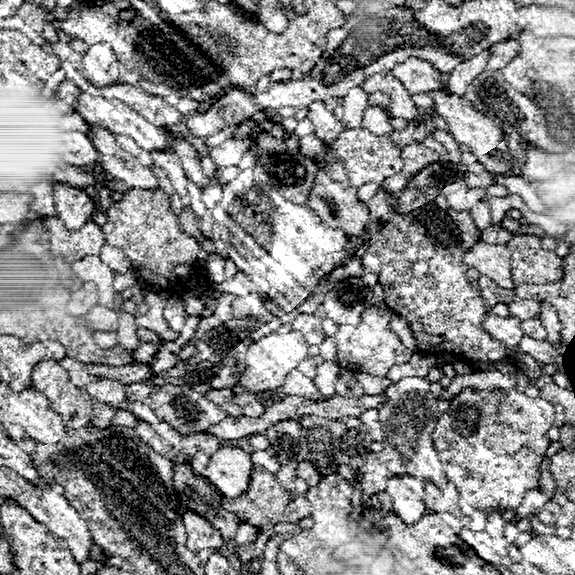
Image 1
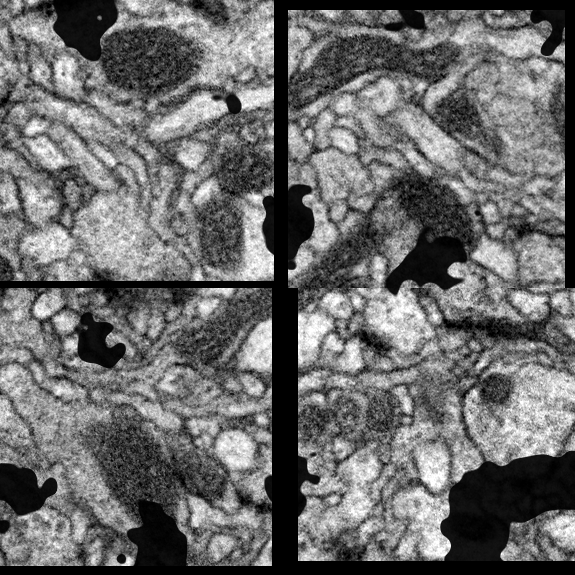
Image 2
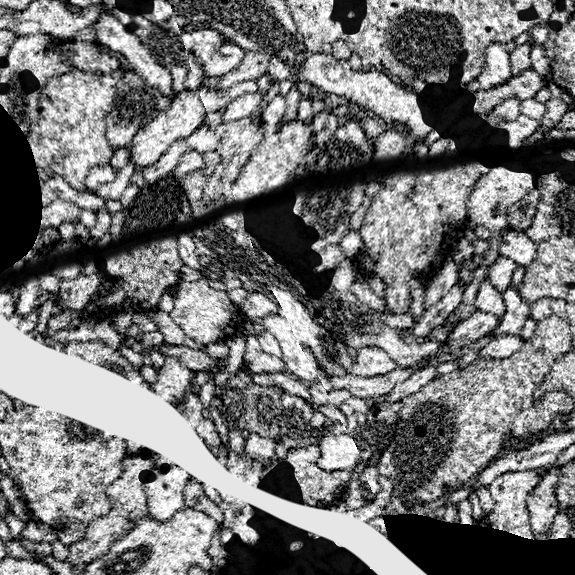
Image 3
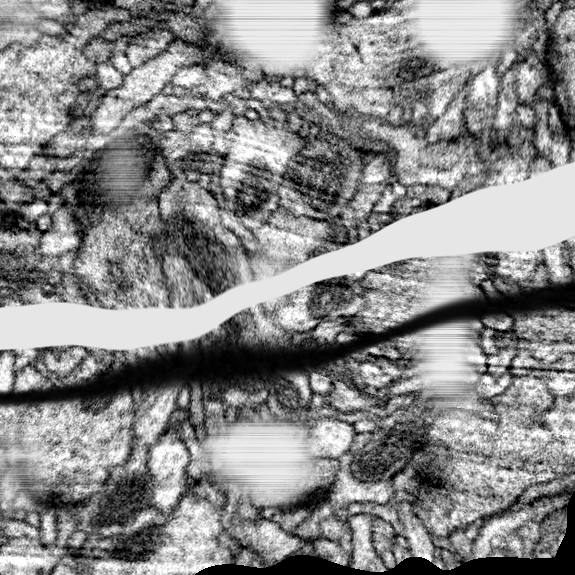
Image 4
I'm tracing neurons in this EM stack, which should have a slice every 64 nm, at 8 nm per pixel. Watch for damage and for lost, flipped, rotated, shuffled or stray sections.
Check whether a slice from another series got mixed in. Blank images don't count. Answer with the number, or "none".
none

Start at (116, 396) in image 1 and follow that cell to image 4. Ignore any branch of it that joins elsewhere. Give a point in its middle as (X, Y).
(488, 386)

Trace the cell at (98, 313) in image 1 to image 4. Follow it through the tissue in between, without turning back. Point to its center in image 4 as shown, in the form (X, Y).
(488, 344)

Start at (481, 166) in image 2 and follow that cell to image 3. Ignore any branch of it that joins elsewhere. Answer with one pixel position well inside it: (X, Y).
(120, 159)

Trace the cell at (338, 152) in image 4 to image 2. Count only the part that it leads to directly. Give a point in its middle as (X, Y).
(241, 169)

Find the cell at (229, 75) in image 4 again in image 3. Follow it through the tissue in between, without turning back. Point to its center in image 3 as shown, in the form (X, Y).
(253, 65)

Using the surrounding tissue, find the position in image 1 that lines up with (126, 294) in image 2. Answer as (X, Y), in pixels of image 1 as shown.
(160, 291)

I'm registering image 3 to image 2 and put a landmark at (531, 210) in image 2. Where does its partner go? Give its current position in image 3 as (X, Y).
(70, 218)

